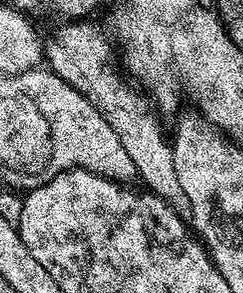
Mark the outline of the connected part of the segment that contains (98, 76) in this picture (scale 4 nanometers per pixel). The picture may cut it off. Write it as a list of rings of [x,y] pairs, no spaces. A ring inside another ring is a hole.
[[[79,18],[63,23],[58,28],[53,40],[44,43],[44,59],[48,69],[58,74],[63,81],[86,97],[88,102],[94,106],[102,117],[113,127],[121,141],[121,146],[128,151],[129,158],[133,159],[136,175],[143,180],[143,186],[155,196],[162,198],[176,213],[182,217],[190,215],[189,198],[178,181],[177,170],[174,169],[172,150],[167,137],[165,138],[158,120],[151,114],[146,100],[125,80],[126,75],[118,68],[117,60],[113,58],[115,48],[110,37],[95,24],[93,20]]]

